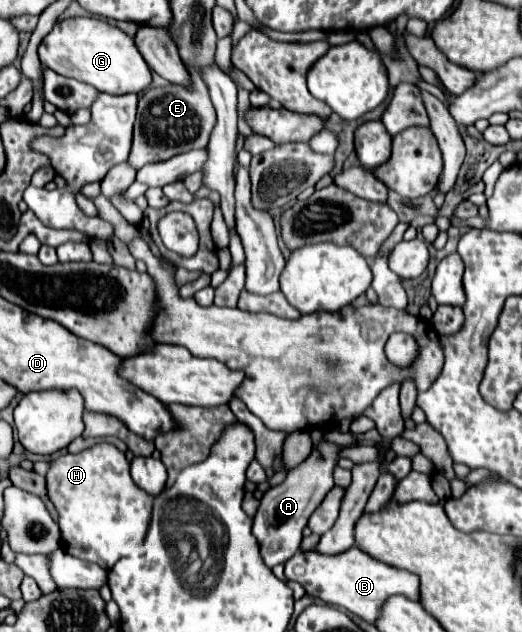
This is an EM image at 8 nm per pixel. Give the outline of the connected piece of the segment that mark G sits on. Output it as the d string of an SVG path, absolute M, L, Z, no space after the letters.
M67 18L57 22L39 44L39 60L61 76L91 84L105 94L139 94L151 82L151 68L133 38L99 18Z

